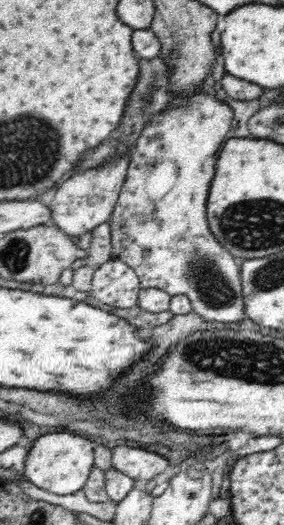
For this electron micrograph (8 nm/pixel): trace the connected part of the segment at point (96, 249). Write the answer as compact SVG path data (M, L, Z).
M103 222L91 231L90 248L86 250L87 256L75 260L70 268L74 271L82 265L89 265L89 267L97 269L111 259L111 250L111 227L109 222Z

